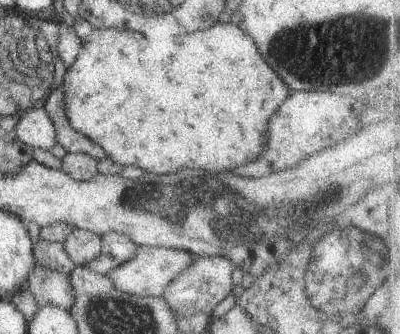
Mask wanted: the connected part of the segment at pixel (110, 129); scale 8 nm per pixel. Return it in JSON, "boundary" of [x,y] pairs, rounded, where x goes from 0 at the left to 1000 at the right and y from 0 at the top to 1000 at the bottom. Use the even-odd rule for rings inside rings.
{"boundary":[[[543,66],[520,90],[490,90],[490,96],[470,96],[460,108],[440,108],[440,114],[410,114],[400,102],[385,102],[385,108],[375,108],[375,120],[365,108],[340,102],[335,93],[325,96],[325,90],[230,84],[228,99],[220,102],[203,138],[185,192],[158,219],[160,323],[175,377],[225,413],[245,437],[253,437],[268,467],[305,500],[330,491],[330,497],[345,497],[345,503],[380,521],[435,521],[455,503],[515,509],[515,515],[520,509],[565,515],[565,509],[580,509],[580,503],[590,509],[605,491],[635,485],[660,455],[675,353],[685,347],[695,317],[725,281],[720,257],[700,240],[700,228],[650,168],[650,156],[640,150],[640,132],[630,126],[630,114],[620,114],[620,102],[590,69],[545,72]]]}

